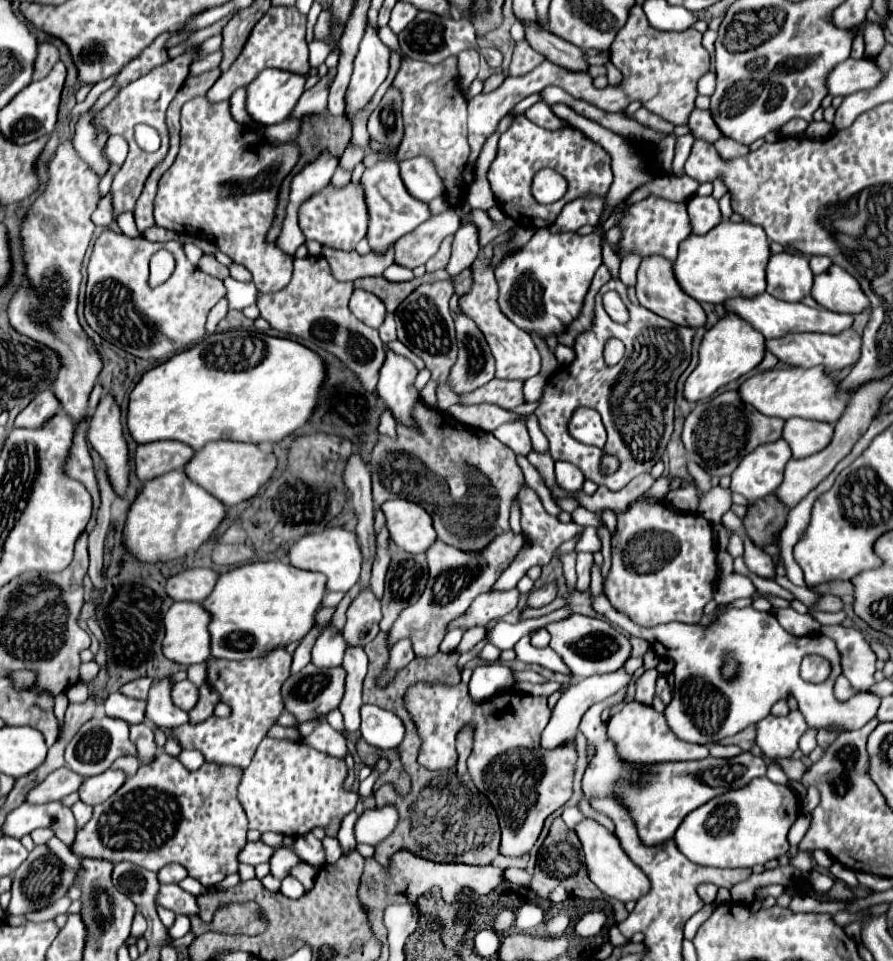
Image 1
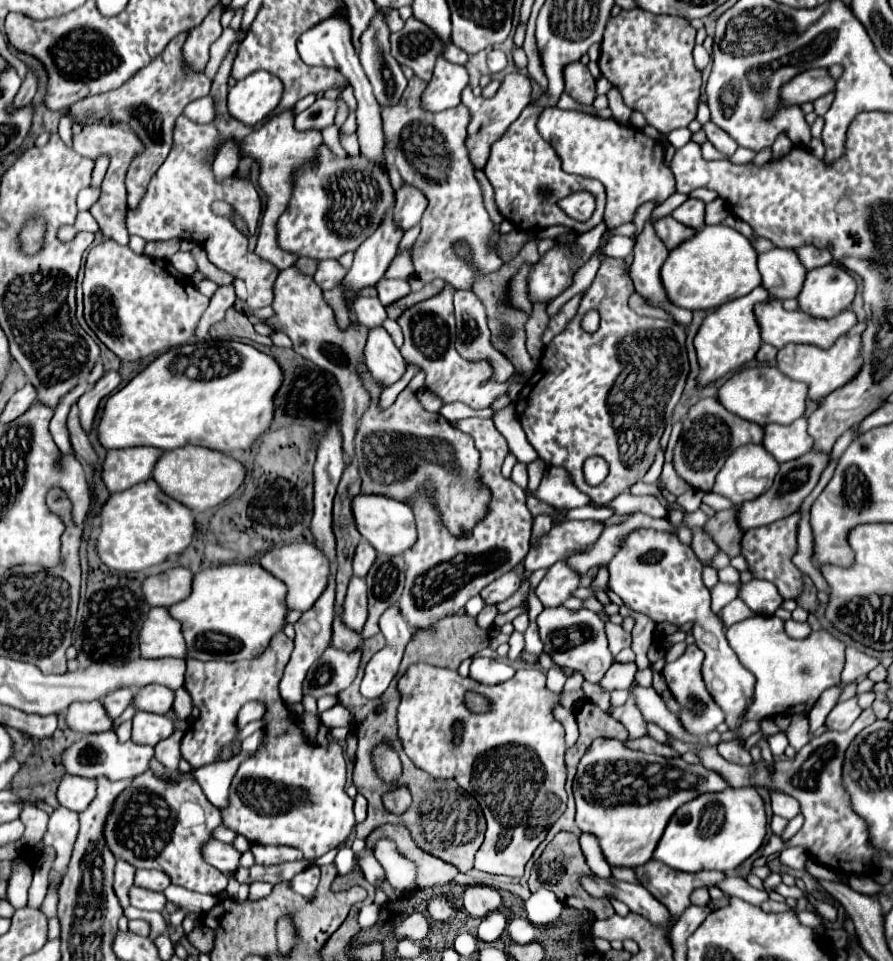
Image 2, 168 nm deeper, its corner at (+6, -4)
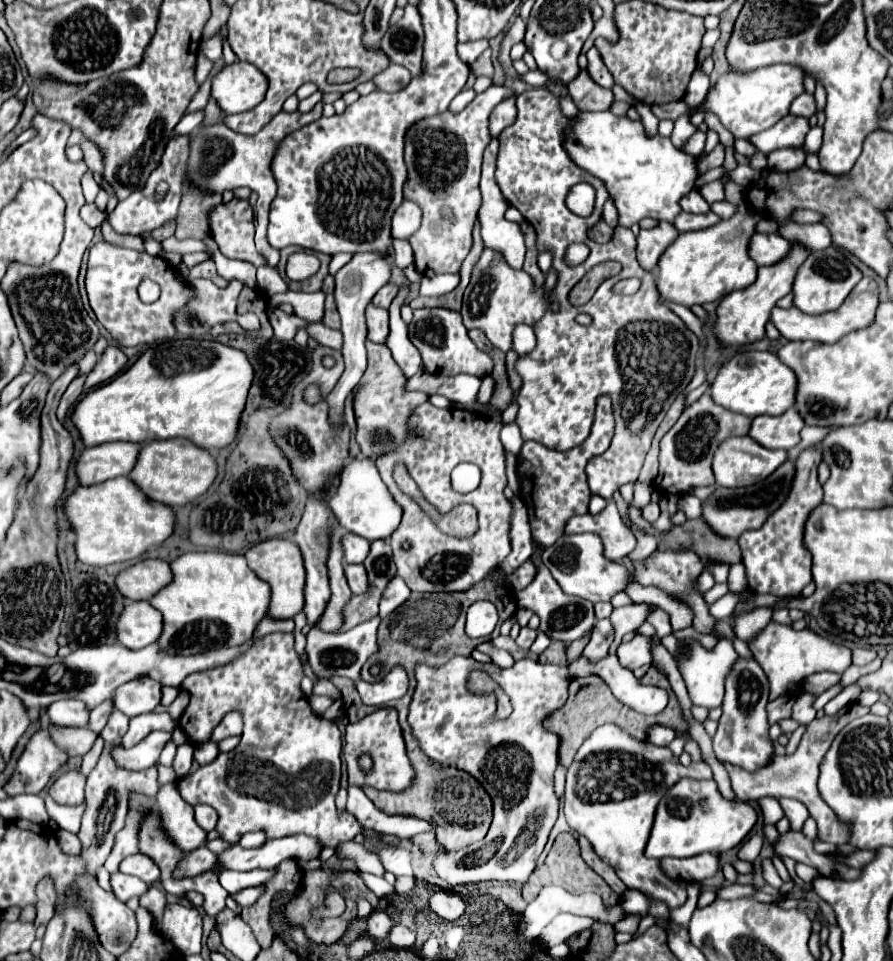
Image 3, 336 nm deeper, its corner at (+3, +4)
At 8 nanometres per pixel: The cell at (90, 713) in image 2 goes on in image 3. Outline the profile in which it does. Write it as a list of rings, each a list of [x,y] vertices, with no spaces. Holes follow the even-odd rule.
[[[74,699],[54,701],[52,705],[46,707],[44,713],[50,723],[60,727],[86,727],[86,717],[90,717],[82,701],[74,701]]]

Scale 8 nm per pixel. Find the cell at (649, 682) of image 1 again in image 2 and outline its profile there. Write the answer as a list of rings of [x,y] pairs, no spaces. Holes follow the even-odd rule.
[[[625,606],[619,607],[619,614],[622,617],[627,617],[627,615],[631,615],[631,617],[635,617],[635,629],[631,631],[631,635],[633,635],[633,645],[631,645],[631,649],[635,651],[635,655],[637,655],[637,667],[639,669],[647,669],[647,667],[651,667],[651,663],[649,663],[649,659],[647,659],[647,651],[649,651],[649,647],[657,641],[657,637],[659,637],[659,633],[657,633],[657,625],[653,625],[651,621],[647,621],[645,617],[639,617],[639,613],[629,613]]]

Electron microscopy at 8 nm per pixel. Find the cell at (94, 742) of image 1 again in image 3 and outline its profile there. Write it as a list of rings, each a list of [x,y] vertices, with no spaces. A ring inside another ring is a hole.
[[[154,731],[150,733],[146,739],[142,739],[136,747],[132,749],[124,749],[122,745],[114,747],[114,759],[118,761],[118,765],[132,769],[132,771],[142,771],[148,769],[152,765],[156,765],[164,745],[172,739],[172,733],[166,731]]]

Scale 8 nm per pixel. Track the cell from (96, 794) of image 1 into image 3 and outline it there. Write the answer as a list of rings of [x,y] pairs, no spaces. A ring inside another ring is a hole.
[[[68,771],[52,783],[48,795],[60,805],[80,805],[84,803],[84,783],[86,777],[80,771]]]

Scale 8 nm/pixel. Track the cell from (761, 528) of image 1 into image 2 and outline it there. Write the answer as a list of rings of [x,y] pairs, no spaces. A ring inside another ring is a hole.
[[[731,507],[727,511],[719,511],[705,525],[705,529],[711,533],[711,537],[719,545],[719,549],[723,553],[727,553],[729,557],[737,557],[741,553],[741,539],[743,539],[743,533],[745,533],[739,527],[737,511],[739,511],[737,507]]]

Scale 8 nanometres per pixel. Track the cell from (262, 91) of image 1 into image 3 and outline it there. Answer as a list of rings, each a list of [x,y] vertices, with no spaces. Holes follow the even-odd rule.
[[[246,61],[224,65],[212,79],[210,97],[226,113],[242,113],[256,107],[266,95],[268,81],[262,71]]]

